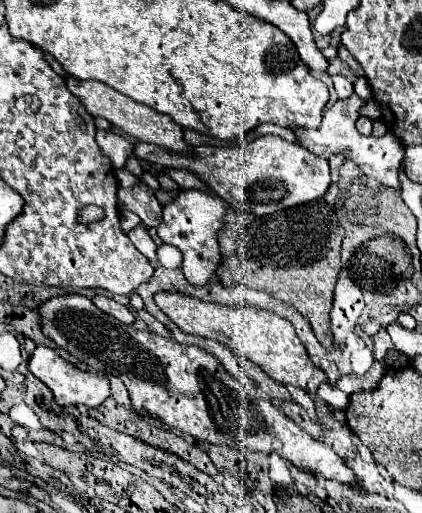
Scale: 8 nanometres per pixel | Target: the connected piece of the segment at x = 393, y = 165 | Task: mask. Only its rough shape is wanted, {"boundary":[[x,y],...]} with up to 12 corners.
{"boundary":[[357,94],[325,110],[317,130],[295,128],[317,156],[343,154],[363,174],[399,190],[403,144],[363,136]]}

